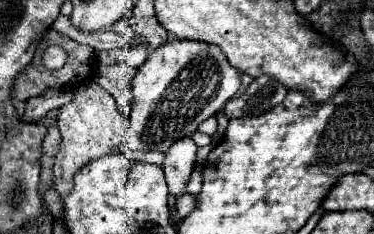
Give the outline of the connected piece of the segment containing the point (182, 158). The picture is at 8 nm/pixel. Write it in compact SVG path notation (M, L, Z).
M191 137L179 139L177 143L173 143L173 147L165 151L165 161L161 167L165 171L165 179L171 195L175 197L183 195L183 189L195 165L195 153L197 153L197 145L193 143Z

